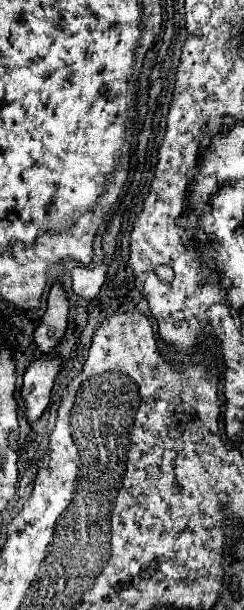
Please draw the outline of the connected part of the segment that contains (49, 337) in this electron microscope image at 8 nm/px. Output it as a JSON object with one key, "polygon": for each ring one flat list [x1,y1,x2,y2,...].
{"polygon":[[54,284,48,296,48,308,46,314,42,316,40,326,34,330,34,342,38,346,40,352,48,354,52,348,56,348,56,344,60,342,60,338,66,332,66,318,68,318,68,298,66,292,62,290,62,286]]}

